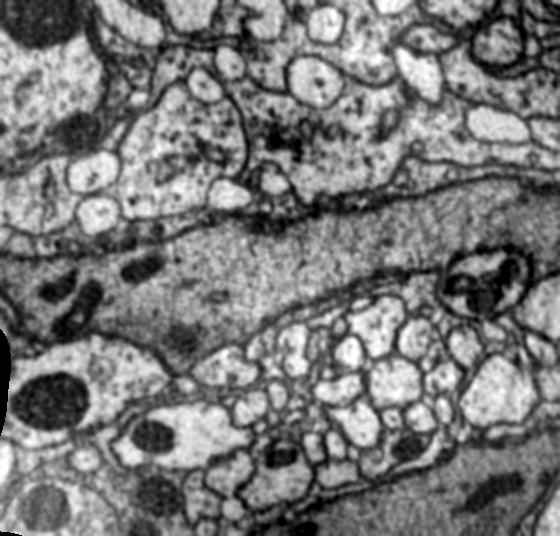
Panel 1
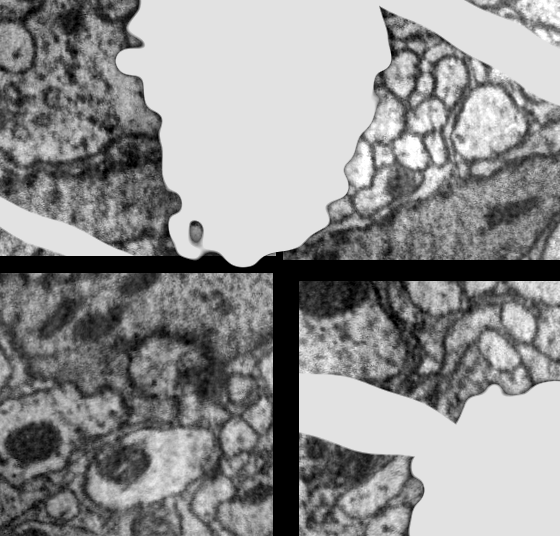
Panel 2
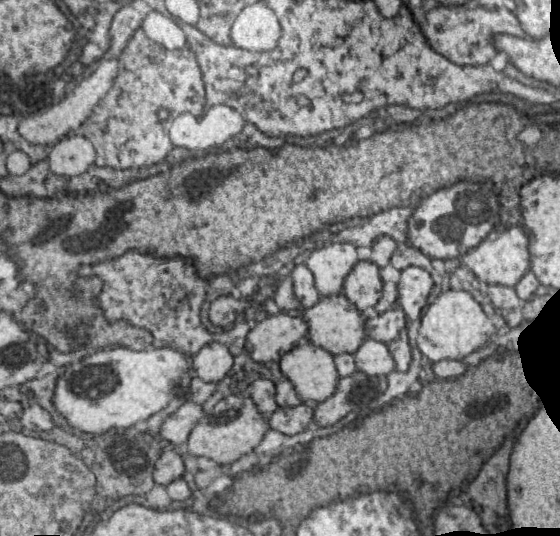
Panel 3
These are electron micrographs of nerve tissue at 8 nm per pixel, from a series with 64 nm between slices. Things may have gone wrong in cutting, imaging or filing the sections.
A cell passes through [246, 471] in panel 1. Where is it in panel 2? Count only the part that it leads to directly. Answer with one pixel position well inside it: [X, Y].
[216, 488]

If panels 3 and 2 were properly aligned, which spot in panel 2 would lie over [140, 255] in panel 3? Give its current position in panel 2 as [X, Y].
[163, 327]

